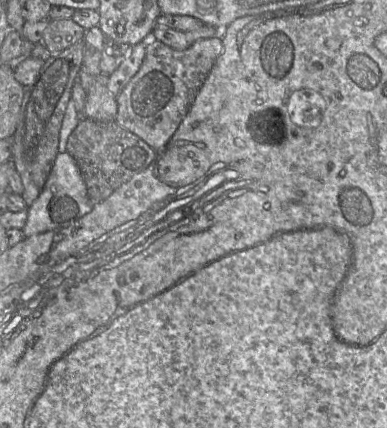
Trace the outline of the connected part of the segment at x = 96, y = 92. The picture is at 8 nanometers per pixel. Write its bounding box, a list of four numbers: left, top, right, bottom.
[83,81,117,122]

